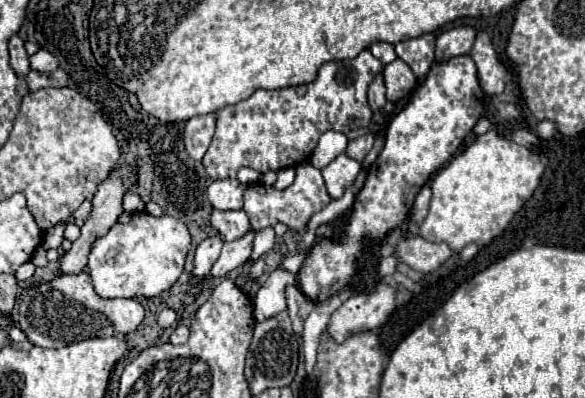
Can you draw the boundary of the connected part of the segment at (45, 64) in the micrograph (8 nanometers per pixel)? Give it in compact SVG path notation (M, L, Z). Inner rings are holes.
M37 51L31 57L31 69L39 71L39 73L51 73L59 67L59 61L55 55L51 55L49 51Z

